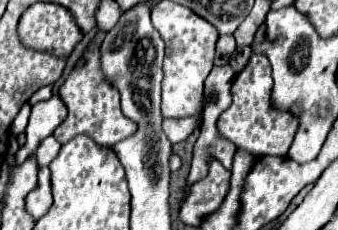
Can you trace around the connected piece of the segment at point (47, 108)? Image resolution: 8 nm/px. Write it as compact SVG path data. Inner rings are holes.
M58 95L50 97L48 101L36 103L32 107L32 115L26 127L26 145L22 149L18 149L16 153L16 161L22 163L28 159L30 153L36 151L36 147L40 145L42 139L46 139L48 135L54 133L54 129L66 119L66 105L62 103L62 99Z

